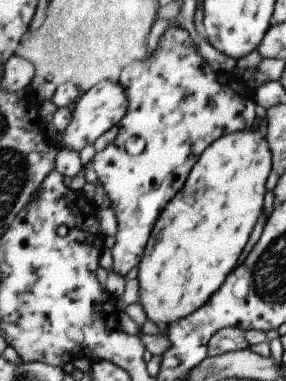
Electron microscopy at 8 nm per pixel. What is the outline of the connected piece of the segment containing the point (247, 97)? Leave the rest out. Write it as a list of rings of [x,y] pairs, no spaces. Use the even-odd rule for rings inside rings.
[[[168,26],[159,36],[147,60],[142,58],[125,65],[121,69],[117,82],[125,89],[127,112],[117,123],[117,134],[112,143],[94,154],[91,166],[106,192],[110,201],[109,208],[112,209],[117,221],[115,241],[109,249],[111,271],[124,278],[126,273],[139,262],[158,214],[184,185],[188,172],[204,148],[220,136],[251,129],[255,117],[255,100],[248,88],[237,78],[212,70],[196,52],[188,32],[180,26]],[[130,137],[144,141],[144,147],[137,155],[130,155],[124,147],[124,143]]]

